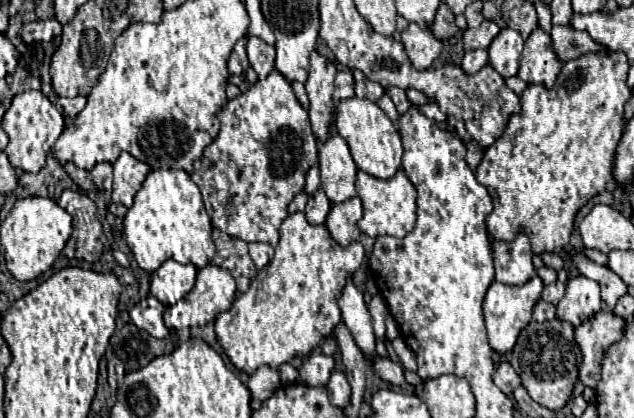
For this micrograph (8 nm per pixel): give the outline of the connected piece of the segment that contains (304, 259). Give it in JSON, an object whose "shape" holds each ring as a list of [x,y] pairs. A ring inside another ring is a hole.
{"shape":[[[302,212],[290,214],[280,224],[278,232],[280,232],[280,242],[276,246],[276,254],[270,260],[270,264],[258,272],[250,288],[236,298],[234,306],[228,312],[218,314],[214,322],[216,338],[224,354],[230,358],[234,368],[246,374],[256,372],[256,368],[260,368],[262,364],[278,368],[280,364],[290,362],[292,358],[306,358],[320,340],[330,336],[334,326],[342,320],[338,298],[346,284],[346,276],[354,274],[366,258],[360,242],[354,242],[346,248],[340,246],[336,240],[332,240],[326,226],[308,224]]]}

